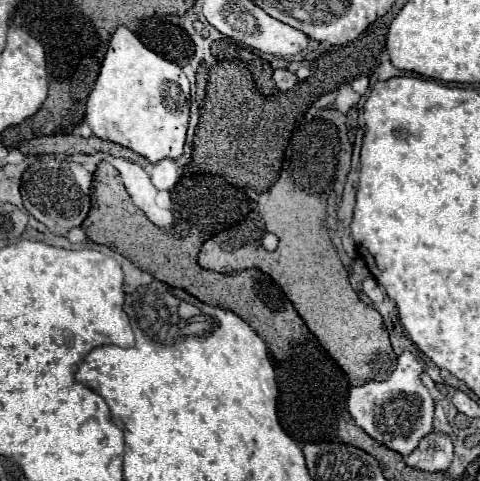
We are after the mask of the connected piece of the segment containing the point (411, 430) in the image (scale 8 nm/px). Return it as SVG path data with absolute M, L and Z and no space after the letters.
M405 349L397 359L397 369L387 381L353 387L347 399L347 409L353 421L375 441L383 443L385 447L397 451L403 457L411 455L411 451L415 451L415 447L425 435L433 433L435 403L421 381L425 369L425 359L421 359L421 355L417 355L415 351Z

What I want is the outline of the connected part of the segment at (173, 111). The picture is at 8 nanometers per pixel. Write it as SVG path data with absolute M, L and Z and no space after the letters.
M117 27L85 105L85 121L93 133L139 153L151 163L165 157L179 159L185 145L189 105L189 79L183 69L149 51L127 27Z

